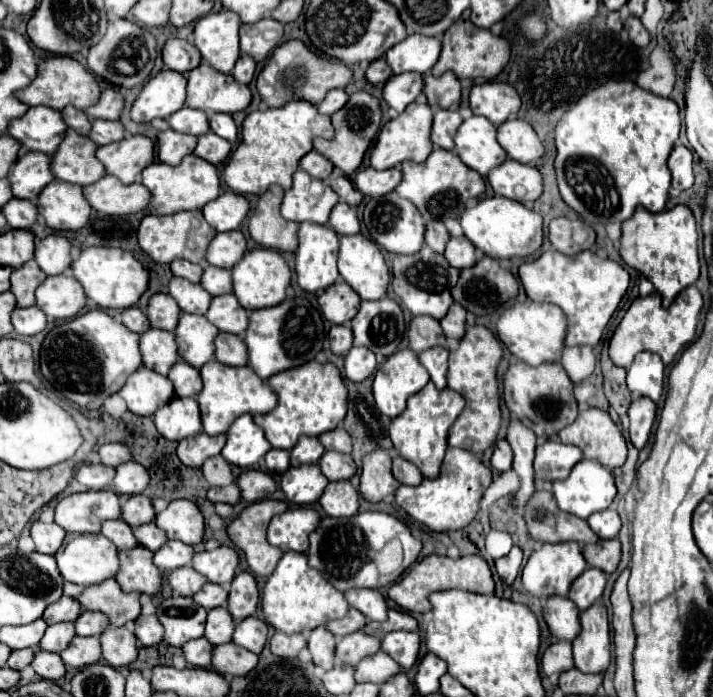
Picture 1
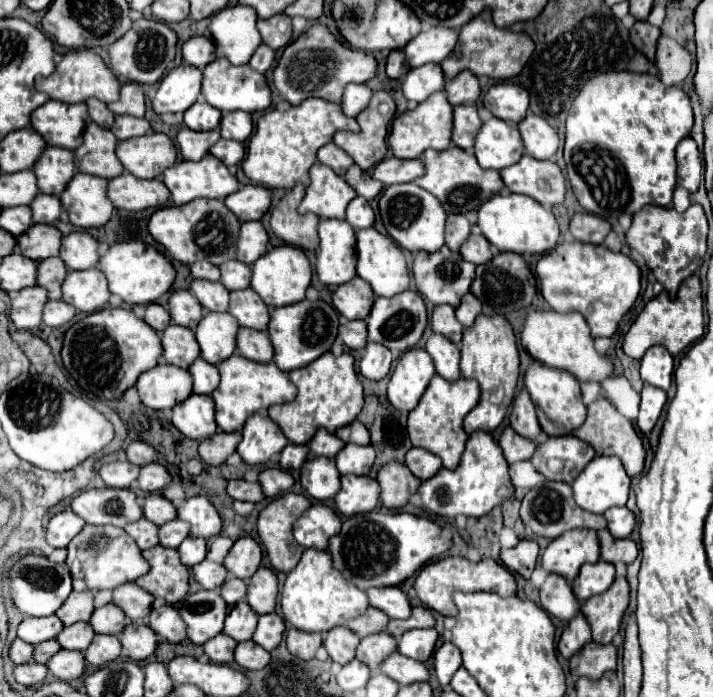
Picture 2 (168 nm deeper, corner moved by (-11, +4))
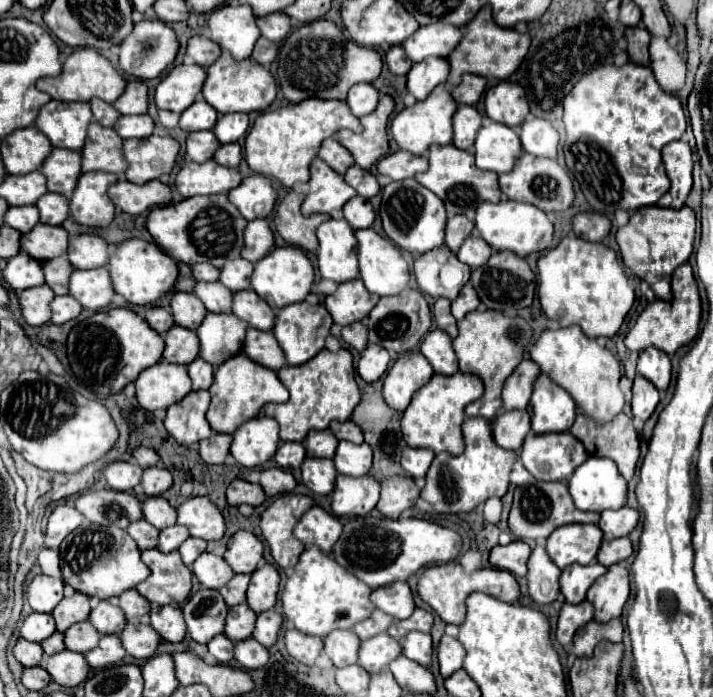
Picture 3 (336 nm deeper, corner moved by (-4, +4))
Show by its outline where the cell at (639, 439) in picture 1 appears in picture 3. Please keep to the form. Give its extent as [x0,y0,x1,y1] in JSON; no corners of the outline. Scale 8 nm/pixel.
[631,376,659,420]

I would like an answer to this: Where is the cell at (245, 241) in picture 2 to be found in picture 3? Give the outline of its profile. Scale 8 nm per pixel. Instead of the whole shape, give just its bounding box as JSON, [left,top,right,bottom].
[243,220,275,262]

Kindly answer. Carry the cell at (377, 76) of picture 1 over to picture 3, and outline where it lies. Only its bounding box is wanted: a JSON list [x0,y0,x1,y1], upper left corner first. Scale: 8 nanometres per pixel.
[385,46,413,76]

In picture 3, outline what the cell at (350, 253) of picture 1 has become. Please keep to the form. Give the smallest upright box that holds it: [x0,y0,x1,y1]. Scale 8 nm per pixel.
[355,228,409,296]

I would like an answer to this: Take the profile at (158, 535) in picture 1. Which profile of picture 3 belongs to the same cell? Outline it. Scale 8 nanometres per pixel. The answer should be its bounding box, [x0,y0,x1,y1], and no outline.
[157,524,189,552]

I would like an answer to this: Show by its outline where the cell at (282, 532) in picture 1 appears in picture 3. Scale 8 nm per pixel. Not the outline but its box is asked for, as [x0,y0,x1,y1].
[295,506,343,554]

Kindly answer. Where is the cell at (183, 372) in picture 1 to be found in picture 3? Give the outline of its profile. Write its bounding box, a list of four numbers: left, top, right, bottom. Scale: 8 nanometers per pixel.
[187,358,213,390]

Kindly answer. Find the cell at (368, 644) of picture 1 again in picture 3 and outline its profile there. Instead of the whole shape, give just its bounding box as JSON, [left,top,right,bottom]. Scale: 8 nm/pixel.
[359,634,401,674]

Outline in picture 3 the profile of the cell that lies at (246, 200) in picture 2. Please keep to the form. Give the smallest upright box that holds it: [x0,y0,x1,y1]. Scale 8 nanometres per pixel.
[229,176,277,220]

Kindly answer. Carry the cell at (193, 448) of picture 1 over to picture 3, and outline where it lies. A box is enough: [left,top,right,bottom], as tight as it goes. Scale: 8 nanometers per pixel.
[199,434,231,464]

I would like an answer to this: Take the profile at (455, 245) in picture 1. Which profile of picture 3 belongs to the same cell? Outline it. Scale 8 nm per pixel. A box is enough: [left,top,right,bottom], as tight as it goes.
[457,236,493,268]

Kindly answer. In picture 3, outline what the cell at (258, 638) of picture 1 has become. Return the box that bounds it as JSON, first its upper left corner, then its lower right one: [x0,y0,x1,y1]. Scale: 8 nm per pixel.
[253,610,281,648]

